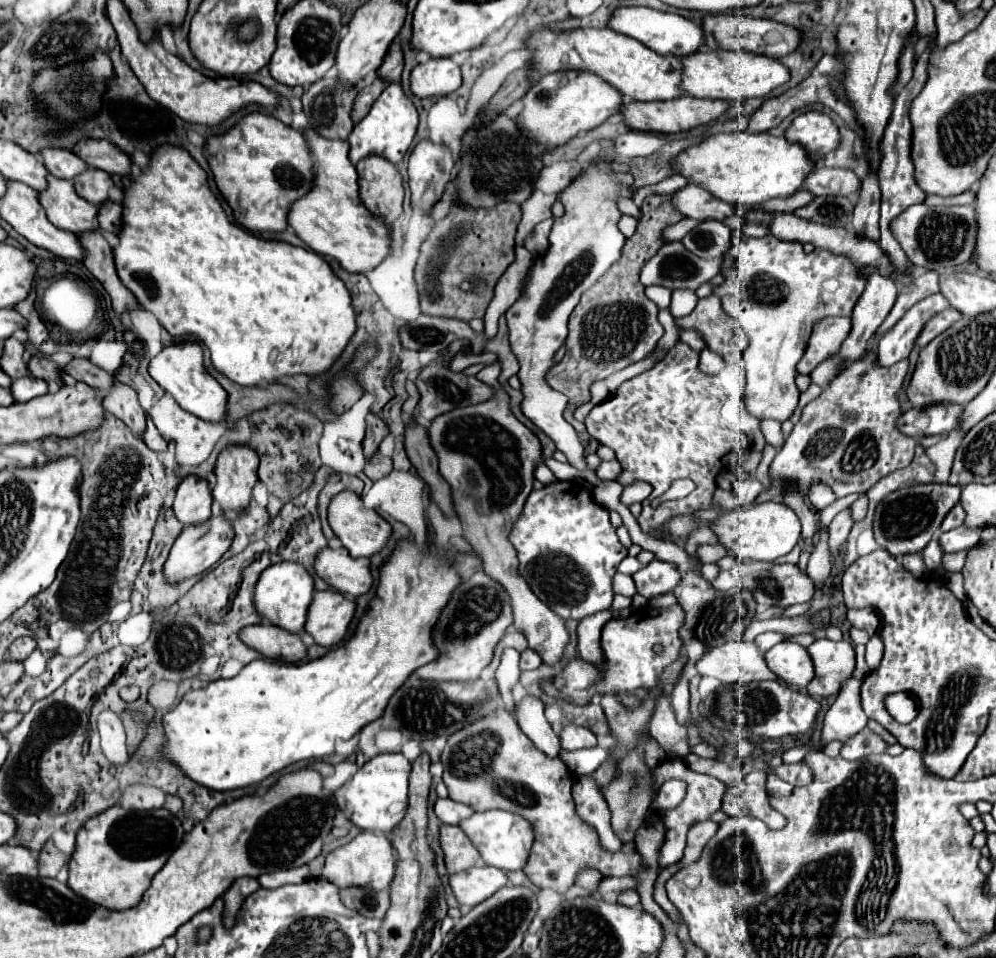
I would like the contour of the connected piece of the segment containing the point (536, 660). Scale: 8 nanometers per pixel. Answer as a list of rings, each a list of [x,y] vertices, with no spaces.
[[[525,649],[525,651],[521,653],[521,661],[519,661],[521,671],[531,671],[531,669],[537,669],[539,665],[541,665],[541,657],[535,655],[535,651]]]

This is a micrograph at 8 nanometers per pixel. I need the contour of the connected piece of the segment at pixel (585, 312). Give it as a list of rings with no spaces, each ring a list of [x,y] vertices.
[[[647,195],[641,213],[643,217],[635,235],[627,239],[621,251],[621,261],[615,263],[597,285],[581,295],[579,305],[569,317],[569,337],[565,343],[567,355],[547,375],[549,385],[565,393],[571,403],[587,403],[591,399],[591,383],[641,361],[653,353],[663,335],[663,327],[657,321],[657,305],[645,297],[645,285],[639,281],[639,273],[641,267],[659,251],[663,243],[661,231],[667,225],[681,221],[683,215],[673,207],[671,195]]]

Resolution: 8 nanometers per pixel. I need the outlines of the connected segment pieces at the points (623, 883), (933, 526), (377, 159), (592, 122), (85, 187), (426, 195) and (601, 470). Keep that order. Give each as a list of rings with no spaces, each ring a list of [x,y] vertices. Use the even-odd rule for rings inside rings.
[[[633,876],[625,877],[604,877],[598,885],[598,896],[603,900],[616,903],[620,891],[633,889],[637,887],[637,880]]]
[[[949,483],[899,487],[897,491],[885,495],[875,509],[875,517],[873,517],[875,541],[879,543],[879,547],[885,547],[893,557],[921,551],[939,533],[941,519],[959,501],[959,495],[961,495],[961,487]]]
[[[367,155],[357,163],[359,191],[365,205],[391,225],[403,213],[403,179],[397,167],[381,155]]]
[[[557,71],[545,75],[523,97],[523,111],[519,113],[519,127],[543,145],[555,147],[567,143],[581,131],[591,131],[605,123],[623,105],[623,95],[611,83],[603,81],[591,71]]]
[[[89,167],[89,171],[85,171],[85,175],[79,175],[73,183],[77,187],[77,193],[93,205],[103,205],[109,201],[109,189],[113,187],[109,173]]]
[[[423,139],[415,145],[409,155],[409,187],[411,187],[411,203],[419,205],[423,211],[429,211],[443,195],[445,185],[451,181],[453,155],[451,149],[443,143],[435,143],[431,139]]]
[[[611,459],[611,461],[601,461],[601,465],[597,467],[597,475],[601,479],[615,479],[617,475],[621,473],[621,465],[617,463],[617,459]]]

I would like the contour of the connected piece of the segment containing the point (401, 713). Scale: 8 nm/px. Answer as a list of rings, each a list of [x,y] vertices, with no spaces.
[[[413,675],[403,683],[401,689],[389,699],[383,715],[361,729],[359,733],[359,751],[365,759],[377,755],[375,735],[383,729],[399,729],[405,739],[425,741],[439,735],[453,735],[461,727],[473,723],[473,719],[481,719],[481,715],[489,715],[499,707],[495,681],[475,681],[475,683],[421,683],[421,679],[413,679]]]

